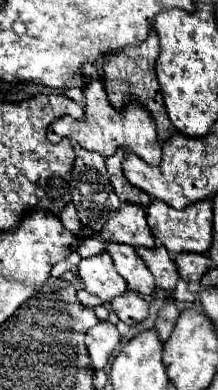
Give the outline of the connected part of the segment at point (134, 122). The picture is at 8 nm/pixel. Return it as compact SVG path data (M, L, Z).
M91 63L85 65L83 75L87 77L87 85L85 85L85 91L83 91L85 99L87 99L85 119L77 121L73 117L61 117L61 119L53 121L49 131L47 131L49 141L57 143L61 139L73 139L83 149L95 151L103 157L111 157L117 149L125 149L129 153L135 153L137 157L141 157L149 165L159 165L161 163L161 143L157 141L157 131L155 131L151 115L137 103L133 103L133 105L129 103L125 111L115 111L111 107L111 103L107 101L107 93L103 89L97 65L95 67Z

